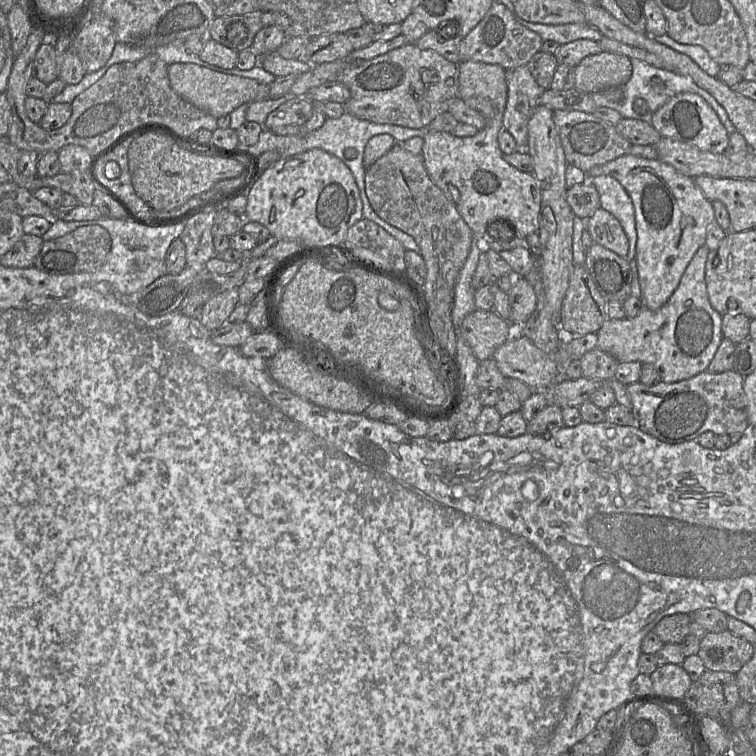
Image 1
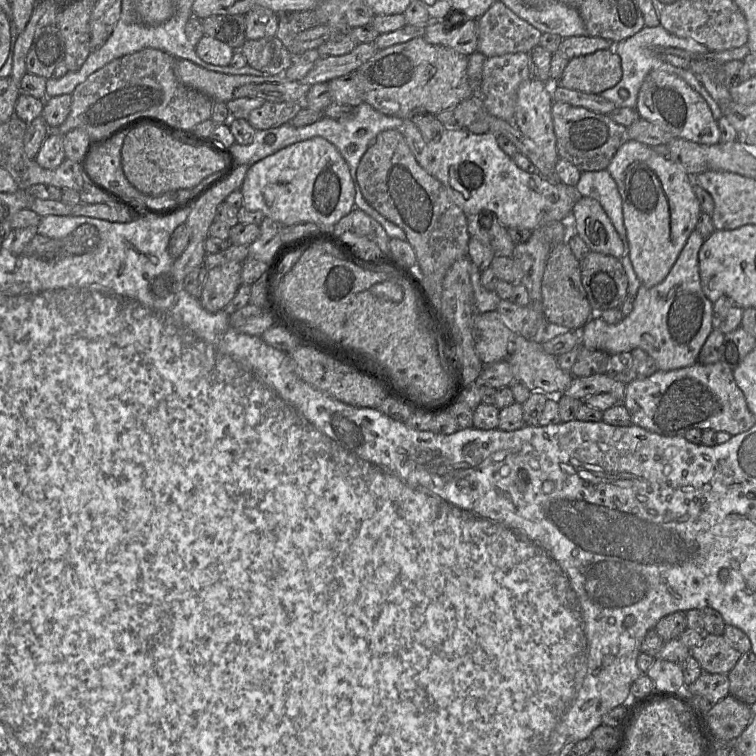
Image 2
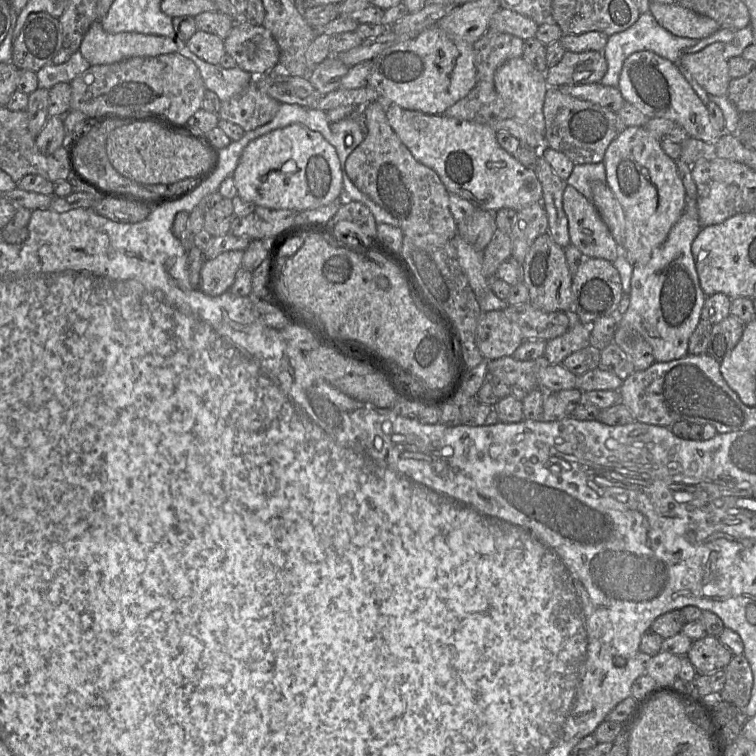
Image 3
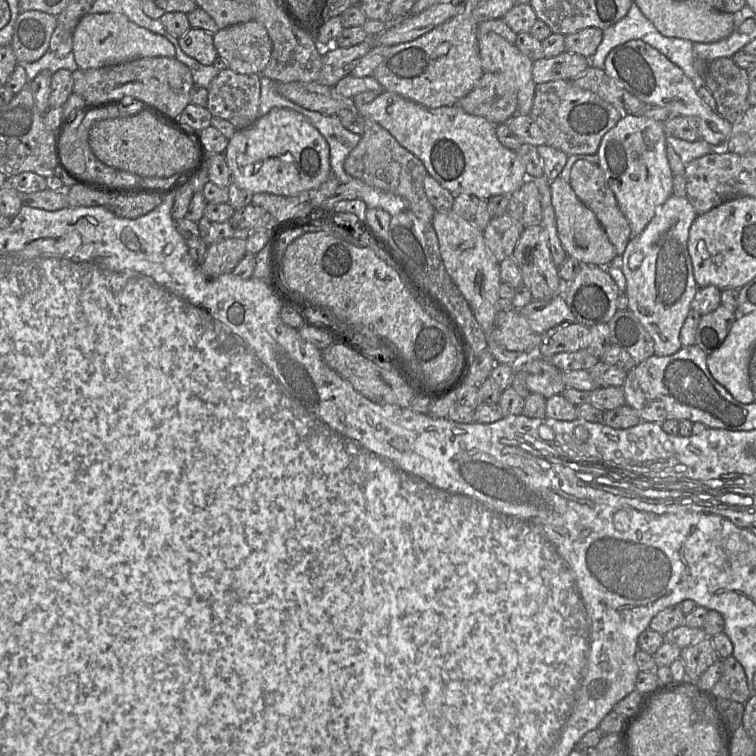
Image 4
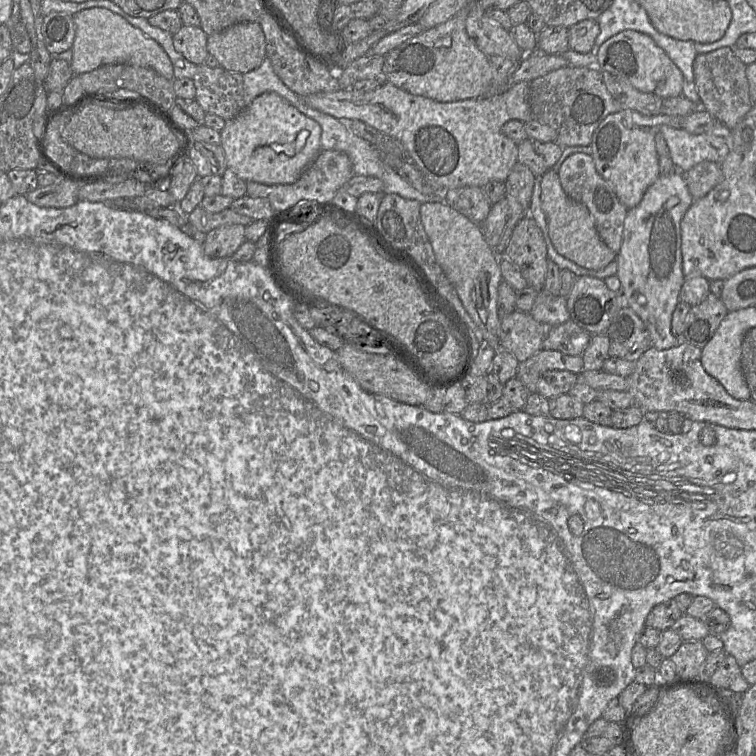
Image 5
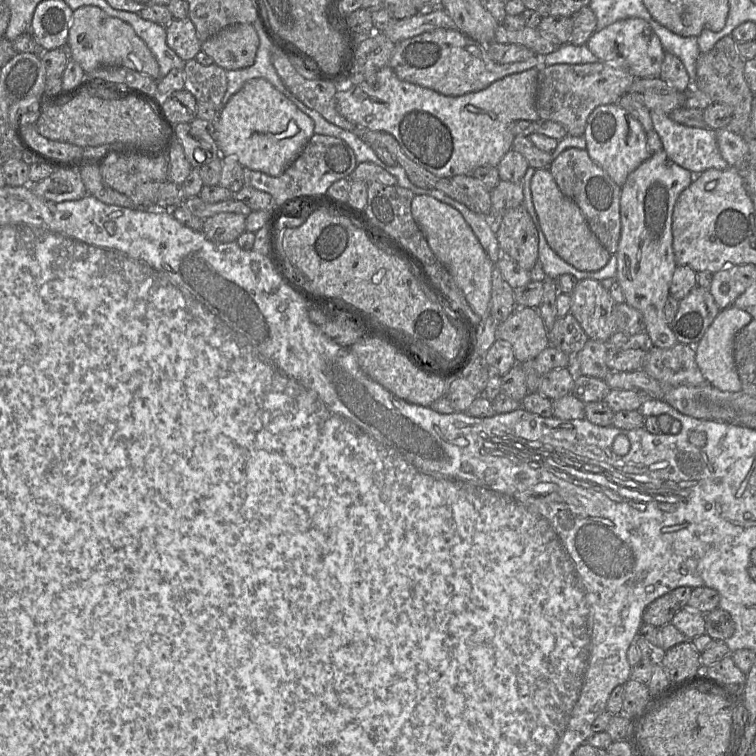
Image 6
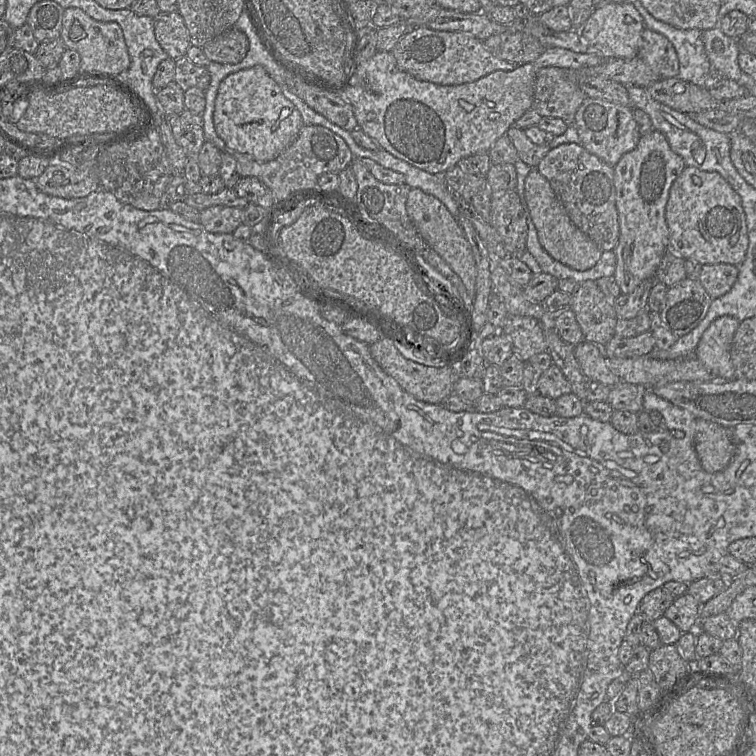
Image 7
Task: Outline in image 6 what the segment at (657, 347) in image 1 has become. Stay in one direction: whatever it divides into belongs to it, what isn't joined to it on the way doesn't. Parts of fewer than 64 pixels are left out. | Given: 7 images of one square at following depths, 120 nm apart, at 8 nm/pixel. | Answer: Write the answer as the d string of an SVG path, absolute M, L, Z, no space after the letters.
M661 150L652 154L631 172L621 187L621 236L616 252L616 280L622 288L625 302L641 312L646 327L645 331L650 337L652 346L662 349L671 348L678 343L675 334L666 323L663 310L665 302L670 296L670 283L677 266L672 246L672 214L679 195L691 184L694 177L693 173L673 162L668 158L666 152Z

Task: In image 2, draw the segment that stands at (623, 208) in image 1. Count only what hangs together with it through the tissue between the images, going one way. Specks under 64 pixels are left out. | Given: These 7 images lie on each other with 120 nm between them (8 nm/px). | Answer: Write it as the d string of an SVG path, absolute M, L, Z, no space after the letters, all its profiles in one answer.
M607 169L582 171L575 186L582 196L599 202L623 242L623 255L629 257L629 243L623 219L622 198L617 184Z

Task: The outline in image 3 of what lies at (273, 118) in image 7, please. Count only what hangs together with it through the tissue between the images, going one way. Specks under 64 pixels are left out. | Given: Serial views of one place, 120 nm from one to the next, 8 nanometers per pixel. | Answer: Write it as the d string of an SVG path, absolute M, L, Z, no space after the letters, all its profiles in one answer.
M302 124L273 130L249 142L232 177L240 198L271 209L315 209L330 204L343 192L336 149L322 134Z

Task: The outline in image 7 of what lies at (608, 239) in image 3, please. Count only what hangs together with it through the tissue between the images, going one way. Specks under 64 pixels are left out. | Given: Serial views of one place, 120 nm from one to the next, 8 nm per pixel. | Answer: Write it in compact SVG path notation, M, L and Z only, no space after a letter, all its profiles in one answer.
M532 168L525 179L524 195L539 242L555 260L580 271L597 264L603 251L571 222L549 181L537 168Z

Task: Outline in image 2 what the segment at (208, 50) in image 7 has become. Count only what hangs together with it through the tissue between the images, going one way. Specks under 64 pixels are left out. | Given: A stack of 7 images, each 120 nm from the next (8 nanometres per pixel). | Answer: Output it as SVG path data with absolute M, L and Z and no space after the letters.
M276 37L246 40L240 51L247 65L268 74L283 75L292 65L294 56Z

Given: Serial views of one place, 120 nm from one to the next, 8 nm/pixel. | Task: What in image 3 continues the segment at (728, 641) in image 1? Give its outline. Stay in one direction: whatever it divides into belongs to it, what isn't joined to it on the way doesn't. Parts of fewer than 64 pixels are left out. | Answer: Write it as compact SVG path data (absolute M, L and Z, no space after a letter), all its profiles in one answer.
M706 635L693 641L686 656L693 664L697 675L707 675L725 669L734 655L718 637Z

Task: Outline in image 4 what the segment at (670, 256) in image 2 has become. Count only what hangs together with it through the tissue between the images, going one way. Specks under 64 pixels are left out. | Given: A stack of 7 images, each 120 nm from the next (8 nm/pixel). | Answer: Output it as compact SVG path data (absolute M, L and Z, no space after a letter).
M627 114L603 136L599 145L599 167L628 220L631 238L645 229L656 209L673 194L674 175L667 159L665 139L662 122L640 114Z

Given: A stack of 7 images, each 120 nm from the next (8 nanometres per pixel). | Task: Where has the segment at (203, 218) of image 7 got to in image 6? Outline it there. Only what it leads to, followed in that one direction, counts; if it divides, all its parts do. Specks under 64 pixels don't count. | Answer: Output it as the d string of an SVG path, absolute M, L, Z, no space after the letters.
M218 213L203 220L202 233L212 242L236 242L245 230L245 216L235 213Z

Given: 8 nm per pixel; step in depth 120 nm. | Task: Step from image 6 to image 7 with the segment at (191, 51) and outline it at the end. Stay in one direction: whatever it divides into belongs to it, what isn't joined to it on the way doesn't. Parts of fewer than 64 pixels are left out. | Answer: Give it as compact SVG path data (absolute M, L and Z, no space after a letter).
M161 12L153 19L155 39L167 55L173 60L185 56L191 42L180 13Z

